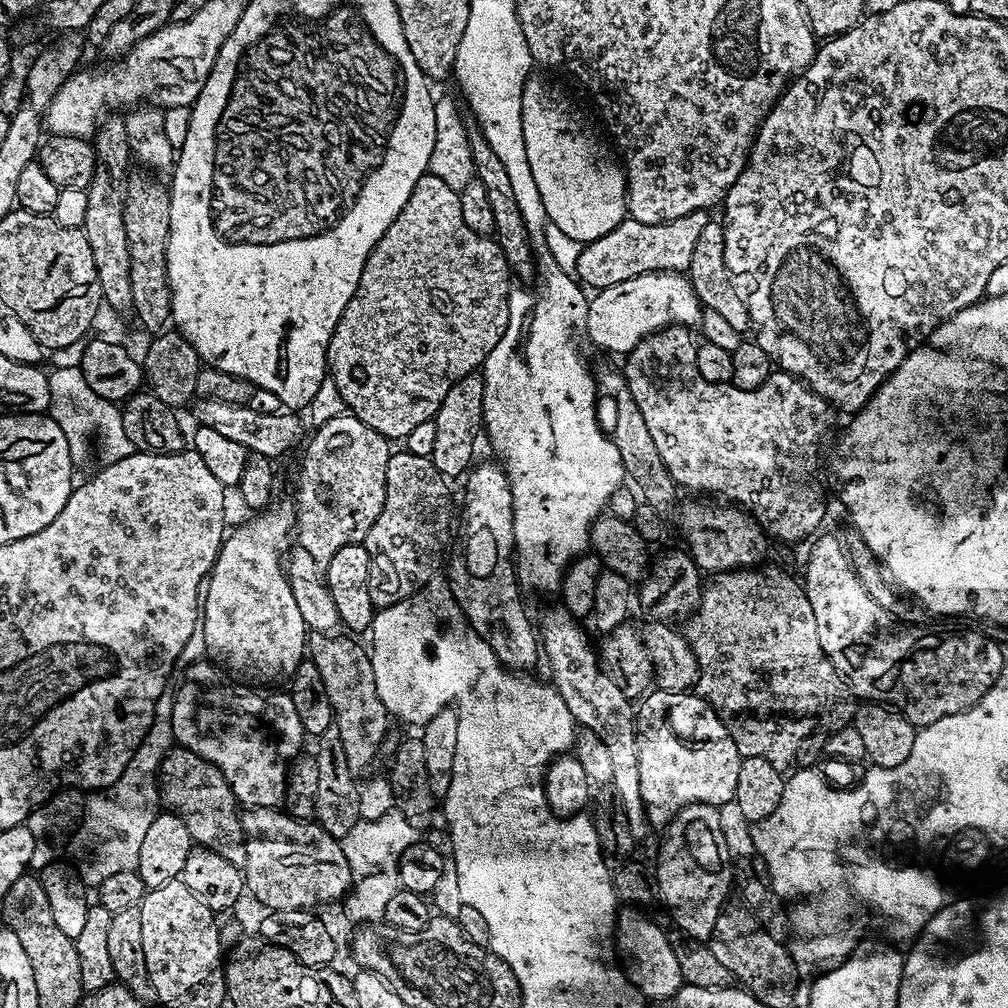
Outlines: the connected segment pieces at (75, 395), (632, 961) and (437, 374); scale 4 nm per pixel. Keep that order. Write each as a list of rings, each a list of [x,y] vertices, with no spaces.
[[[72,364],[72,366],[62,366],[56,370],[51,369],[48,375],[48,385],[50,386],[48,414],[65,434],[74,464],[80,464],[80,461],[87,456],[88,437],[92,434],[98,434],[101,461],[104,464],[121,461],[122,458],[129,457],[135,452],[132,441],[123,429],[121,407],[115,401],[102,398],[92,390],[79,365]]]
[[[632,906],[625,908],[628,909],[625,912],[623,909],[619,913],[614,933],[614,944],[620,947],[620,952],[624,955],[622,961],[624,974],[640,995],[649,1001],[666,1000],[680,989],[681,984],[685,983],[681,967],[678,966],[678,957],[668,941],[668,932],[660,929],[654,921],[647,920],[640,913],[643,911]]]
[[[431,174],[418,178],[406,206],[402,206],[398,218],[390,222],[390,230],[382,234],[370,258],[366,258],[366,266],[362,266],[362,278],[358,278],[358,290],[354,290],[354,298],[346,302],[346,310],[342,318],[338,318],[338,326],[334,326],[334,334],[328,343],[328,372],[337,384],[339,393],[342,394],[347,411],[362,422],[366,422],[370,430],[378,430],[378,434],[387,436],[392,442],[405,438],[422,422],[433,419],[442,406],[442,398],[446,398],[446,394],[450,391],[450,386],[483,369],[490,350],[494,350],[494,346],[498,346],[498,341],[502,339],[502,334],[506,334],[506,322],[510,314],[508,294],[514,287],[514,281],[511,278],[513,279],[510,275],[508,259],[500,248],[500,243],[492,236],[483,236],[470,230],[470,226],[466,226],[466,218],[462,218],[459,191],[446,186],[445,182]]]

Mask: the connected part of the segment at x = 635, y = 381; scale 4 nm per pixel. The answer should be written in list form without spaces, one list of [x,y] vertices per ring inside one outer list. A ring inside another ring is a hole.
[[[673,326],[665,328],[664,331],[658,332],[654,336],[647,336],[645,340],[638,342],[638,346],[634,346],[632,352],[627,353],[625,360],[628,361],[624,366],[622,365],[622,373],[629,384],[630,392],[642,412],[643,421],[650,430],[650,436],[654,440],[666,470],[672,475],[673,482],[681,489],[689,488],[692,492],[713,492],[716,495],[713,497],[723,498],[725,501],[743,508],[771,539],[773,536],[776,540],[785,540],[786,543],[792,544],[795,540],[806,539],[808,535],[811,537],[817,531],[815,528],[824,520],[824,488],[820,485],[820,443],[823,442],[824,435],[827,434],[828,427],[832,424],[833,405],[816,395],[798,377],[779,370],[772,371],[766,378],[766,382],[762,382],[762,386],[754,390],[738,390],[731,382],[726,384],[706,382],[706,378],[702,378],[702,374],[698,374],[697,341],[692,341],[692,336],[688,332],[691,331],[687,327]]]

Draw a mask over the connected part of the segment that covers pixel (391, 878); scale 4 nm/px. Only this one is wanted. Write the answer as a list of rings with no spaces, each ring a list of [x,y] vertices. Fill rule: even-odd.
[[[398,808],[392,809],[378,819],[361,819],[355,824],[350,833],[341,839],[343,853],[346,855],[346,862],[350,865],[352,887],[345,897],[342,907],[345,908],[350,919],[356,924],[375,923],[379,921],[386,910],[387,903],[394,898],[395,894],[401,891],[400,875],[398,874],[398,862],[406,848],[419,843],[420,832],[410,821],[401,814]]]

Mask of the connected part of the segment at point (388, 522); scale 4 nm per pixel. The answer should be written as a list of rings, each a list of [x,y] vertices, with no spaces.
[[[405,450],[393,451],[389,455],[386,462],[386,502],[382,506],[382,514],[378,514],[374,526],[370,526],[362,542],[370,554],[370,598],[377,609],[402,602],[430,583],[439,573],[436,572],[439,568],[441,571],[450,544],[448,527],[452,524],[452,496],[448,493],[448,484],[446,477],[434,466],[431,456],[419,457]]]

